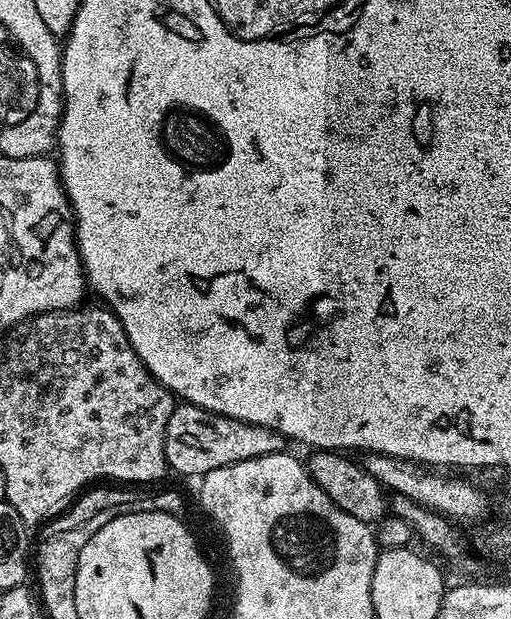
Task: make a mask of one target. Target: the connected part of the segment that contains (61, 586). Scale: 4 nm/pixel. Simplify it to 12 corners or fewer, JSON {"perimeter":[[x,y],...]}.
{"perimeter":[[97,484],[35,538],[39,590],[69,594],[83,544],[111,520],[180,515],[177,490]]}

